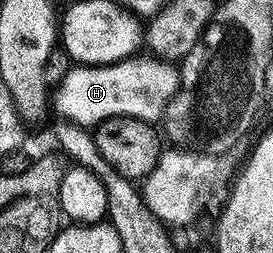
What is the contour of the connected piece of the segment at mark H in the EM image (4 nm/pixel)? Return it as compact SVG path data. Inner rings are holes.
M135 54L129 56L127 60L118 60L114 64L71 66L64 74L63 80L53 89L53 111L58 111L63 116L61 118L63 121L83 126L97 126L101 120L107 120L113 116L135 116L151 122L161 121L162 115L166 113L168 102L178 89L180 72L169 59L159 58L154 54L142 55Z

